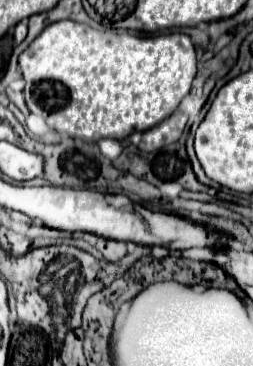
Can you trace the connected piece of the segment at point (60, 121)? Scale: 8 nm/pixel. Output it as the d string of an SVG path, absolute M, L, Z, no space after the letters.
M66 19L48 25L20 55L18 63L26 81L26 105L30 113L44 117L50 129L84 141L100 141L104 137L126 139L134 131L152 129L176 111L196 77L196 47L184 33L142 37L98 31Z

